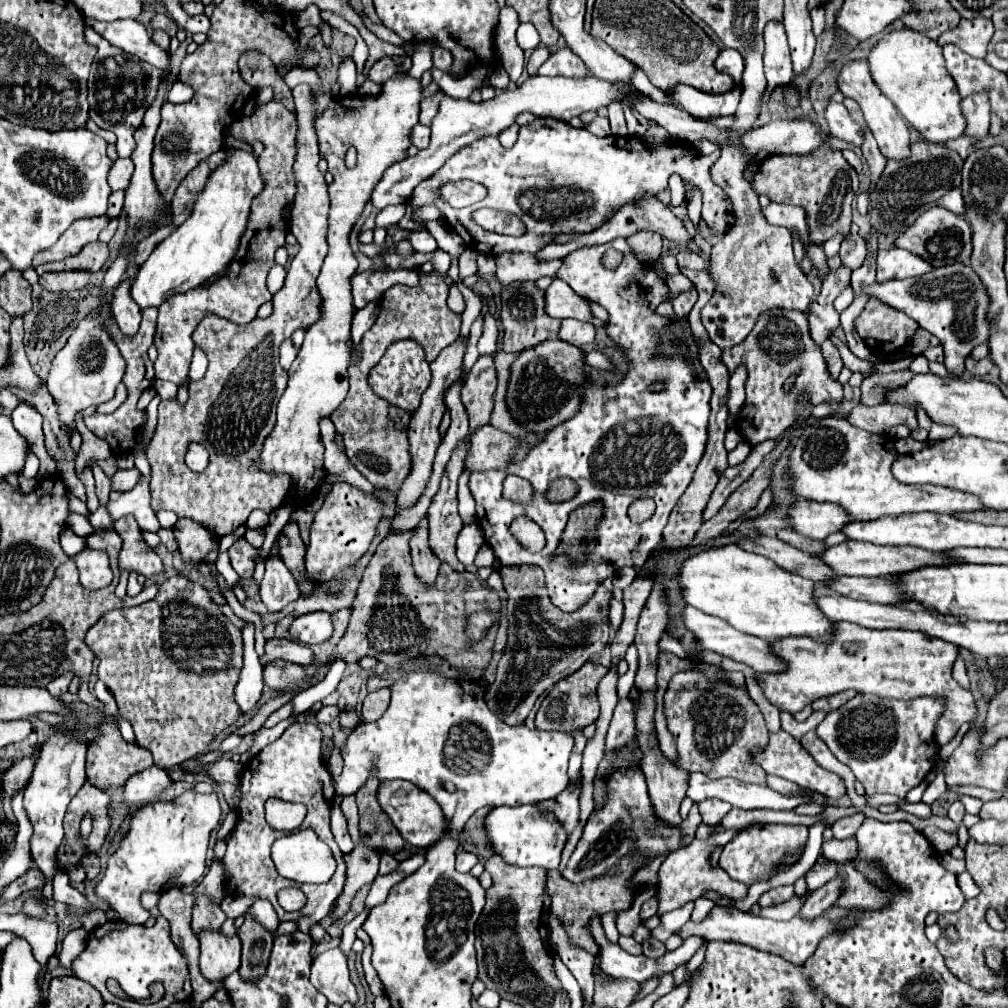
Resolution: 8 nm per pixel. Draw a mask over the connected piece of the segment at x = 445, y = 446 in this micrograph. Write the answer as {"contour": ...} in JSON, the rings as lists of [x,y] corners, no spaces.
{"contour":[[[453,383],[449,387],[449,391],[445,393],[445,405],[451,413],[451,427],[447,431],[447,435],[443,437],[441,447],[437,449],[437,457],[433,461],[433,471],[437,471],[437,475],[443,475],[443,469],[455,449],[455,445],[469,433],[469,423],[467,423],[467,413],[463,409],[463,403],[459,401],[459,391],[461,391],[463,383]]]}

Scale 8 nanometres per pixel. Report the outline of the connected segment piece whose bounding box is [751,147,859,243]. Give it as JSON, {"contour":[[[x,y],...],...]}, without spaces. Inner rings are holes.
{"contour":[[[819,147],[807,155],[771,155],[759,165],[751,185],[771,201],[785,201],[803,207],[807,211],[813,243],[825,243],[835,233],[849,233],[851,201],[857,193],[859,181],[855,169],[843,161],[841,151]]]}

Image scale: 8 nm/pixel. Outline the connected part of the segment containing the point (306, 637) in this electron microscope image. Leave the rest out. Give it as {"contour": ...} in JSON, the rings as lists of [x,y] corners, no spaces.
{"contour":[[[323,611],[301,615],[289,625],[289,637],[293,641],[305,643],[305,645],[323,643],[331,637],[331,633],[333,633],[331,615],[323,613]]]}

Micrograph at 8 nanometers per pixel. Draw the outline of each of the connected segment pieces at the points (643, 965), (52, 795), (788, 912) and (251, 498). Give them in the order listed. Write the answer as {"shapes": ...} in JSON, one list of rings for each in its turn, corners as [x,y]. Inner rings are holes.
{"shapes":[[[[595,917],[595,919],[591,921],[589,929],[591,929],[595,941],[597,941],[599,947],[601,947],[601,969],[603,969],[607,975],[611,975],[611,977],[627,977],[627,979],[633,979],[633,981],[637,981],[637,983],[645,983],[645,981],[649,981],[649,979],[655,979],[655,977],[659,979],[659,977],[663,977],[663,975],[667,975],[667,973],[673,973],[679,965],[687,963],[687,961],[697,953],[697,949],[705,943],[701,937],[691,937],[691,939],[683,941],[683,945],[681,945],[679,949],[675,949],[673,953],[665,953],[663,957],[649,959],[649,957],[643,957],[643,955],[641,955],[641,957],[633,957],[633,955],[629,955],[627,951],[623,951],[619,945],[607,943],[605,933],[603,933],[603,929],[601,929],[601,923],[599,923],[599,917]]],[[[65,733],[53,735],[41,747],[39,761],[37,761],[33,775],[25,787],[25,809],[27,809],[29,821],[35,829],[35,833],[31,837],[31,855],[37,863],[37,867],[47,877],[42,895],[48,900],[52,899],[52,880],[57,871],[55,869],[55,849],[63,841],[63,815],[65,815],[71,799],[75,797],[75,793],[85,783],[85,753],[87,753],[87,747],[81,741],[77,741],[75,737],[65,735]]],[[[804,895],[803,897],[793,896],[786,902],[765,908],[760,908],[758,903],[755,903],[755,905],[751,907],[749,913],[757,916],[769,917],[774,920],[788,921],[799,913],[806,900],[807,895]]],[[[297,85],[297,87],[293,89],[293,97],[295,97],[295,107],[297,107],[295,111],[297,111],[297,117],[299,117],[299,157],[297,157],[297,161],[295,161],[295,179],[299,181],[299,185],[297,185],[297,197],[295,197],[293,213],[291,213],[291,233],[297,237],[297,241],[299,241],[299,245],[301,245],[301,251],[299,251],[289,262],[287,279],[285,279],[283,289],[281,289],[277,295],[273,295],[273,313],[271,313],[267,319],[255,319],[255,321],[251,321],[251,323],[247,323],[247,325],[235,325],[235,323],[231,323],[231,321],[227,321],[227,319],[219,319],[219,317],[205,317],[205,319],[199,323],[199,327],[193,331],[193,343],[195,343],[195,347],[203,349],[203,353],[205,353],[207,359],[209,359],[209,369],[207,369],[205,377],[203,377],[201,381],[191,381],[191,383],[189,383],[189,401],[187,401],[183,407],[181,407],[177,401],[161,401],[161,403],[159,403],[159,423],[157,423],[157,429],[155,429],[155,435],[153,435],[151,443],[149,443],[147,447],[143,447],[141,443],[137,443],[135,449],[133,449],[135,453],[145,451],[145,453],[147,453],[147,459],[149,459],[149,463],[151,463],[151,497],[153,497],[153,503],[151,503],[151,505],[153,505],[153,509],[155,509],[155,511],[169,509],[169,511],[173,511],[177,517],[187,517],[187,519],[199,521],[199,523],[203,523],[203,525],[209,525],[219,537],[231,533],[231,531],[237,529],[241,523],[245,523],[247,517],[249,517],[249,513],[251,513],[253,509],[261,509],[261,511],[265,511],[265,513],[269,515],[271,511],[275,511],[275,509],[281,505],[281,501],[285,499],[285,495],[287,495],[287,491],[289,491],[291,477],[287,477],[287,475],[271,475],[271,473],[265,473],[265,471],[261,471],[261,469],[257,467],[257,463],[259,463],[259,453],[261,453],[261,449],[263,449],[263,441],[267,439],[267,435],[269,435],[269,433],[273,431],[273,427],[275,427],[275,407],[277,407],[277,403],[279,403],[279,399],[281,399],[281,395],[283,395],[283,391],[285,391],[285,387],[287,387],[287,377],[275,377],[275,369],[277,369],[277,375],[283,373],[283,371],[279,369],[279,345],[281,345],[287,337],[291,337],[295,329],[299,329],[299,327],[307,329],[313,321],[319,319],[319,293],[317,293],[316,279],[329,248],[327,241],[325,241],[325,235],[327,235],[327,213],[329,213],[329,193],[327,193],[325,177],[323,177],[323,173],[317,169],[317,163],[319,163],[319,147],[317,147],[317,137],[315,137],[315,127],[313,127],[313,123],[315,123],[315,109],[313,109],[313,107],[315,107],[315,99],[313,99],[313,95],[311,95],[311,87],[309,87],[309,85]],[[189,441],[199,441],[199,443],[209,451],[209,455],[211,455],[207,469],[201,471],[201,473],[195,473],[195,471],[191,471],[191,469],[185,465],[185,453],[187,453],[187,443],[189,443]]]]}

